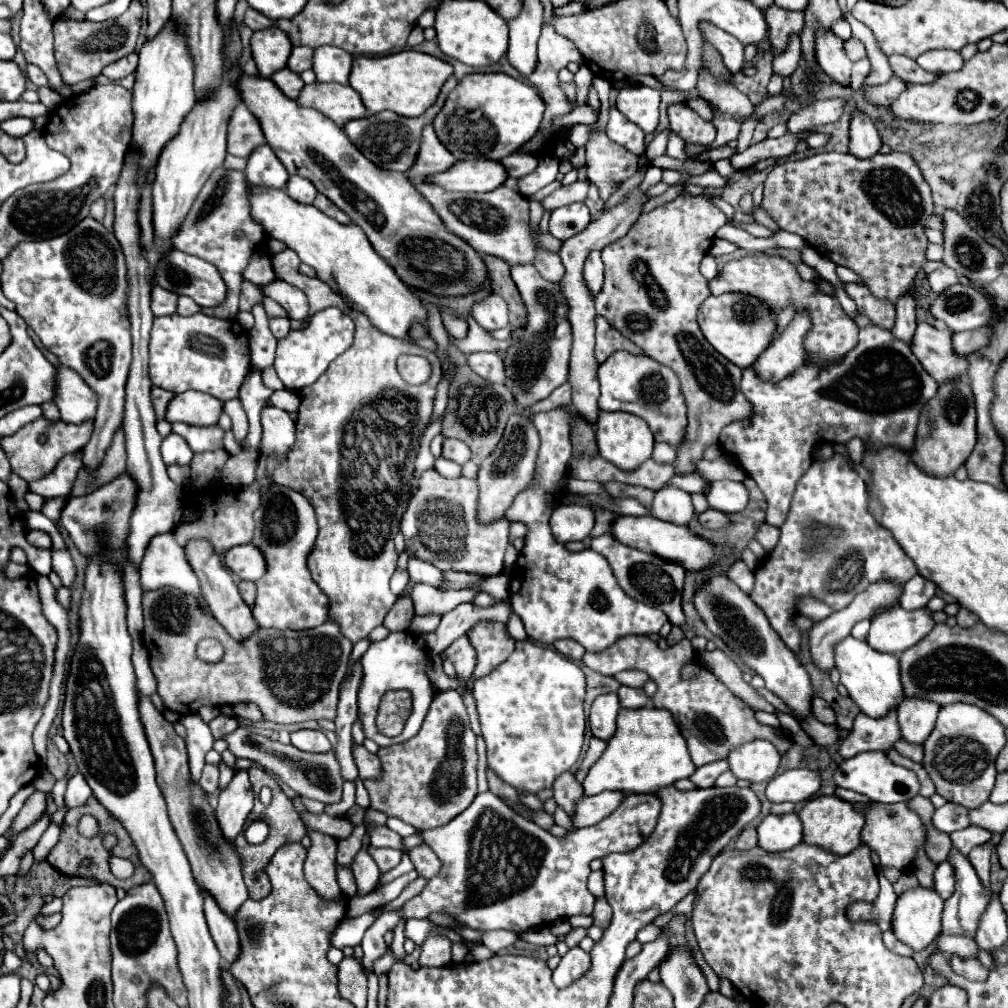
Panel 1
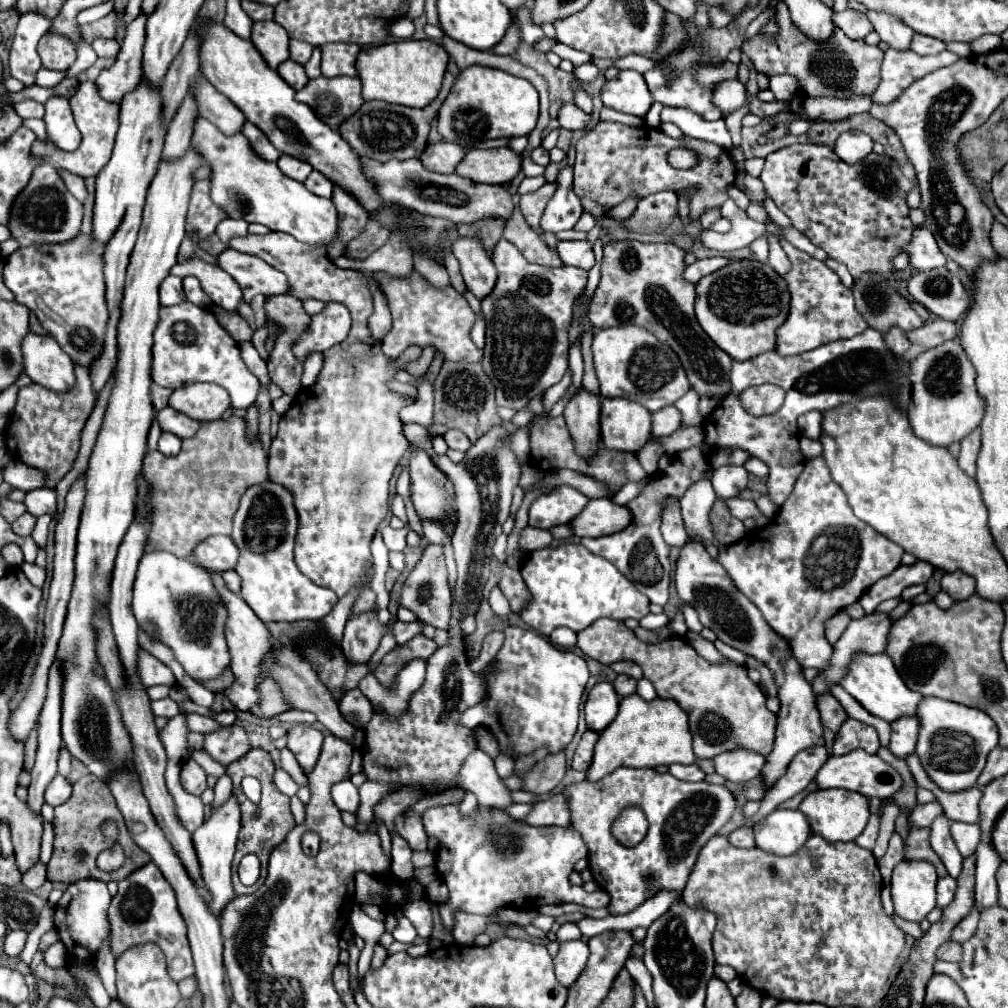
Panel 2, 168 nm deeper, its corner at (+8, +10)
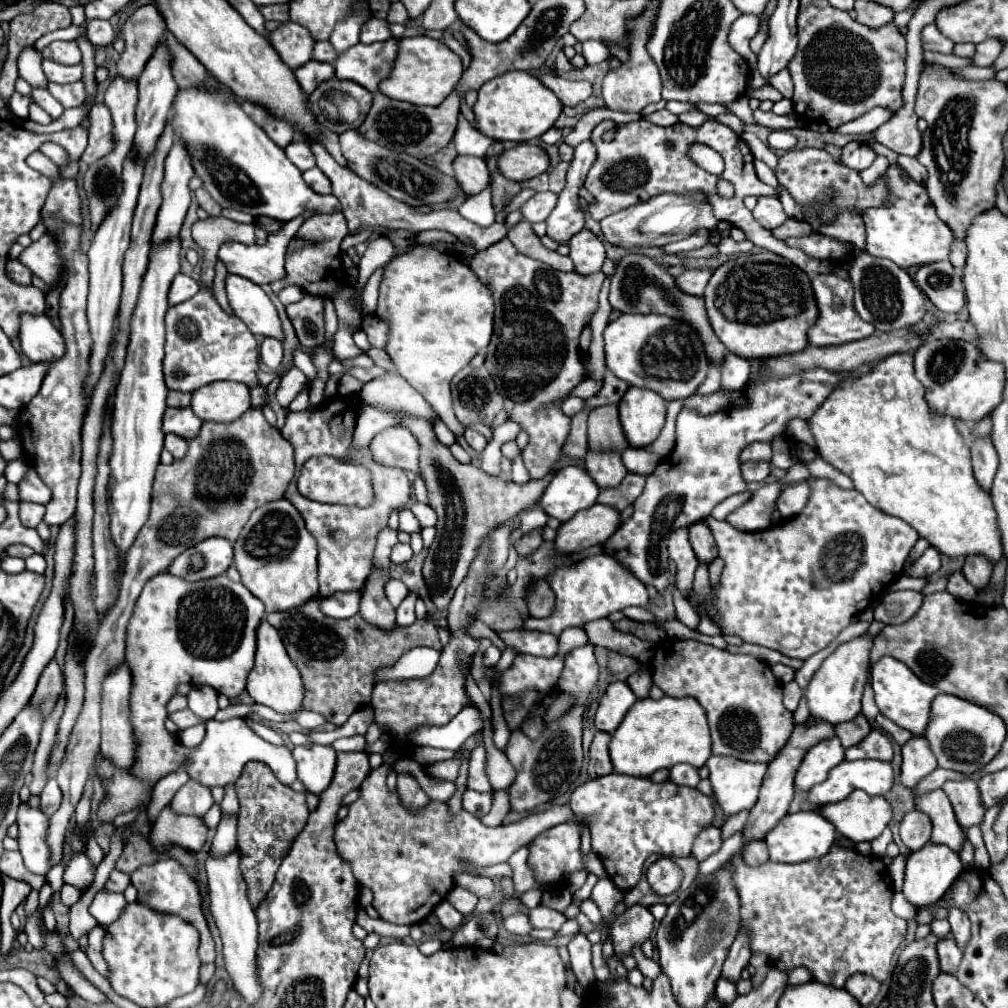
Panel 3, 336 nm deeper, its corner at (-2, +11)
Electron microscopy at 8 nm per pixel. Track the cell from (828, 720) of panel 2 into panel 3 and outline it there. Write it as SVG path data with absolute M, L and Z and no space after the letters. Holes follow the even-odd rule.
M858 715L854 721L848 721L848 723L840 723L838 727L836 727L836 735L840 737L840 741L842 741L842 747L844 749L848 749L848 747L852 747L852 745L858 745L864 737L866 737L866 733L870 733L870 723L866 721L866 717L864 715Z

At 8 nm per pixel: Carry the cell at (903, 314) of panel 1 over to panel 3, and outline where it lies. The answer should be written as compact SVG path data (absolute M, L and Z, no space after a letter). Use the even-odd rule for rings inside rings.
M894 353L876 363L870 373L862 377L848 377L844 385L834 389L814 411L808 427L814 437L816 451L826 463L846 473L854 481L856 491L860 491L870 505L904 519L940 553L948 557L980 553L992 563L1002 557L996 511L988 493L976 485L970 465L970 449L956 431L954 419L942 417L926 405L924 385L914 375L914 357L910 353Z

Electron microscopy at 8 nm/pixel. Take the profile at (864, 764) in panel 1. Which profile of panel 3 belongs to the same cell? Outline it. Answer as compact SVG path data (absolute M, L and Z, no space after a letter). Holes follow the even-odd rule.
M842 761L836 765L826 781L808 791L806 801L820 809L828 803L846 799L854 789L864 789L868 795L886 795L892 787L892 765L884 761Z

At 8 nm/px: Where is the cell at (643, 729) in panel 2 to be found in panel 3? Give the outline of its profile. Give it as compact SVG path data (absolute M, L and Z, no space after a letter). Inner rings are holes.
M648 697L638 699L630 707L630 713L626 713L622 725L612 733L610 757L616 773L650 777L658 769L670 769L678 763L688 763L700 769L712 755L710 745L706 711L694 697L662 697L658 701Z

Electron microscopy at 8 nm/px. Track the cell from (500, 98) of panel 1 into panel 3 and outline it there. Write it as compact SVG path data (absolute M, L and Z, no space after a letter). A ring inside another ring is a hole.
M508 71L484 83L478 91L478 101L474 105L474 117L482 135L496 141L530 141L546 133L562 113L560 99L546 89L534 75L526 71Z

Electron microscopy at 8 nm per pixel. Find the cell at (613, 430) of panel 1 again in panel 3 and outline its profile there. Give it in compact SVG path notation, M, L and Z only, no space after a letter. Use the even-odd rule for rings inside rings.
M630 387L618 405L624 433L632 447L650 445L662 431L666 401L650 389Z

